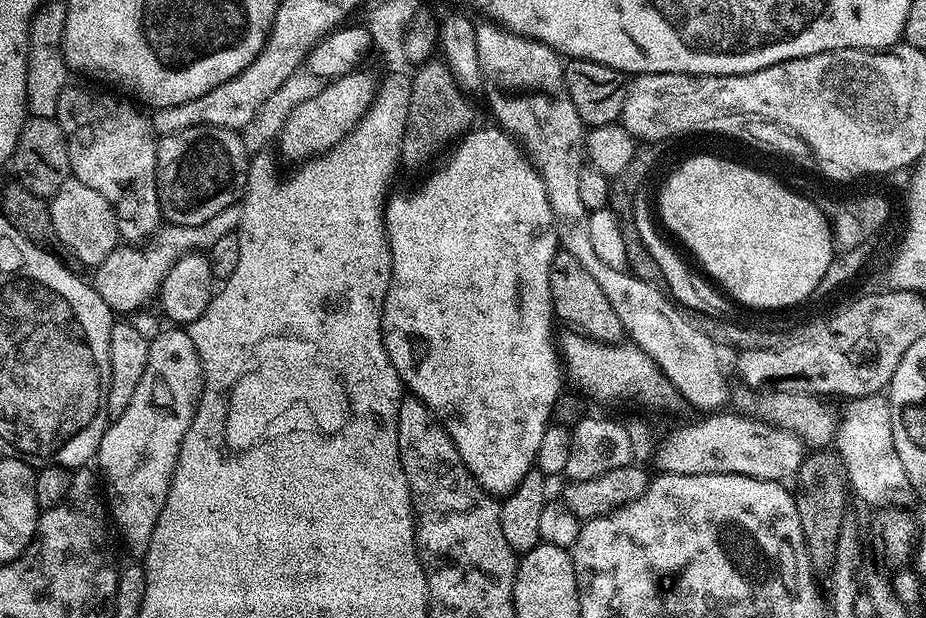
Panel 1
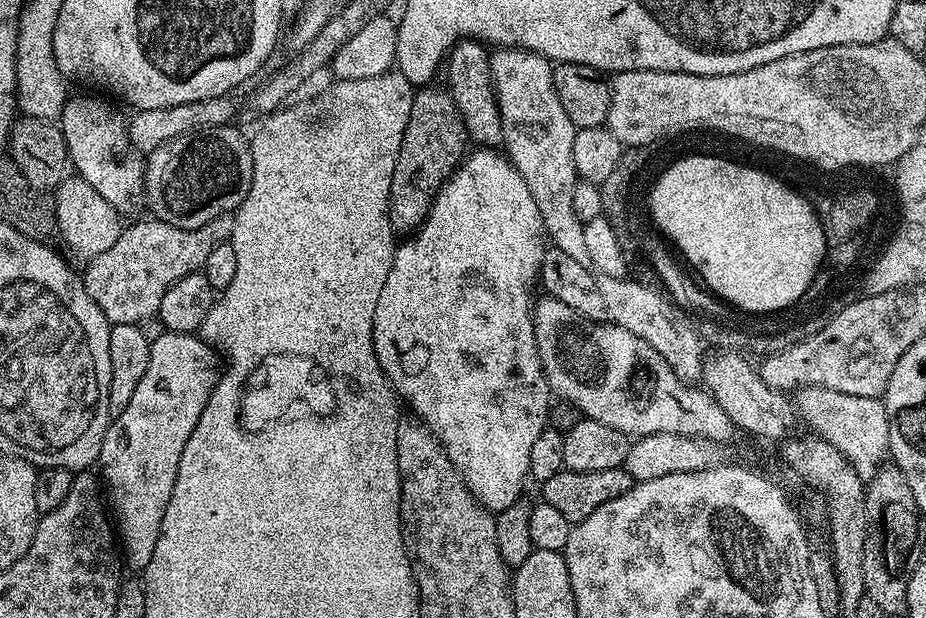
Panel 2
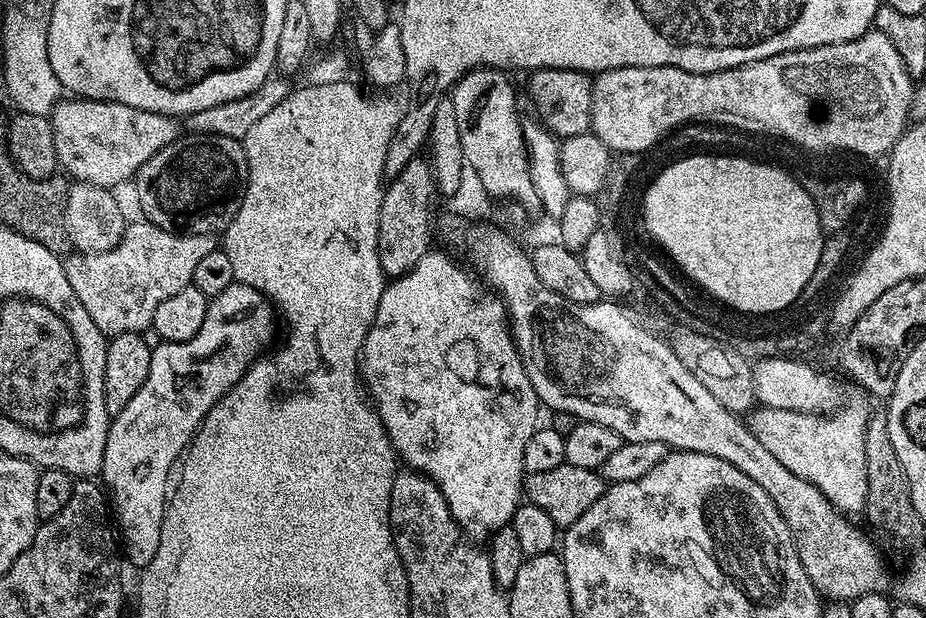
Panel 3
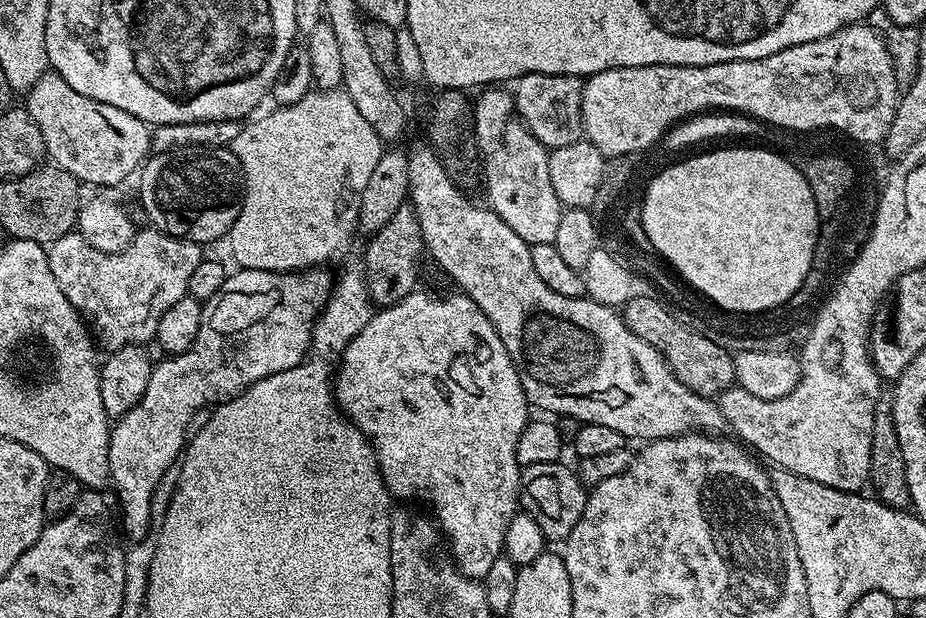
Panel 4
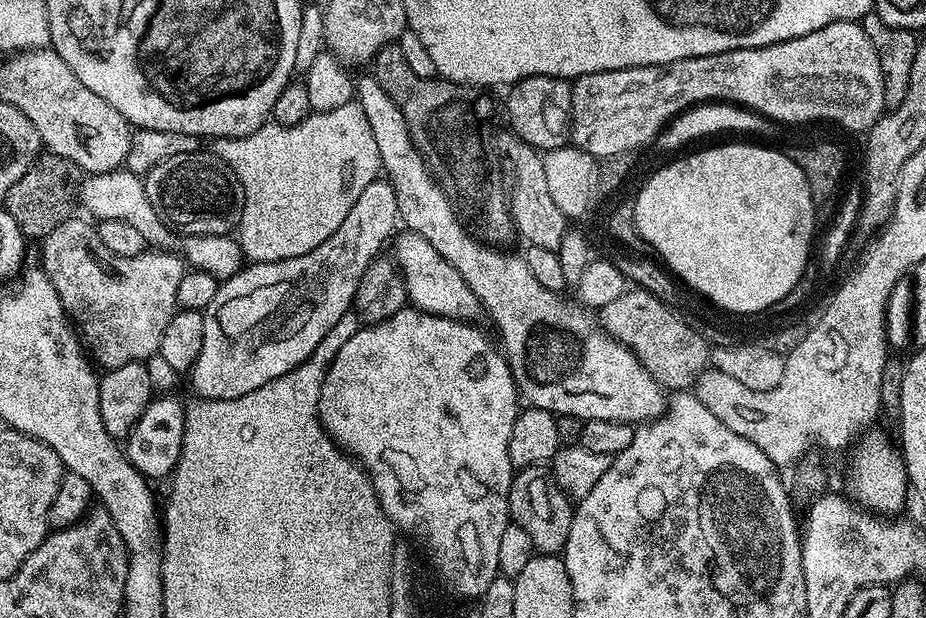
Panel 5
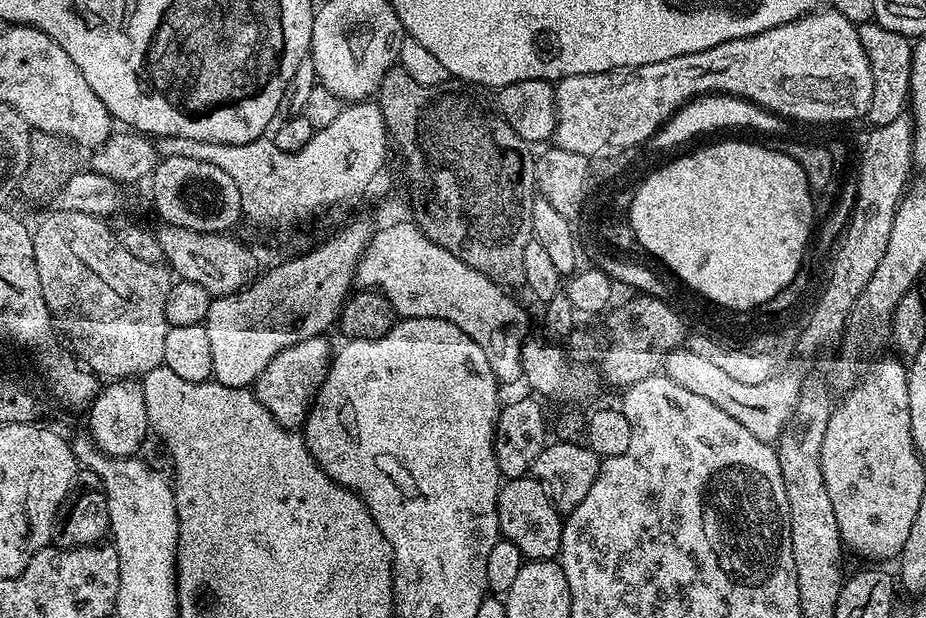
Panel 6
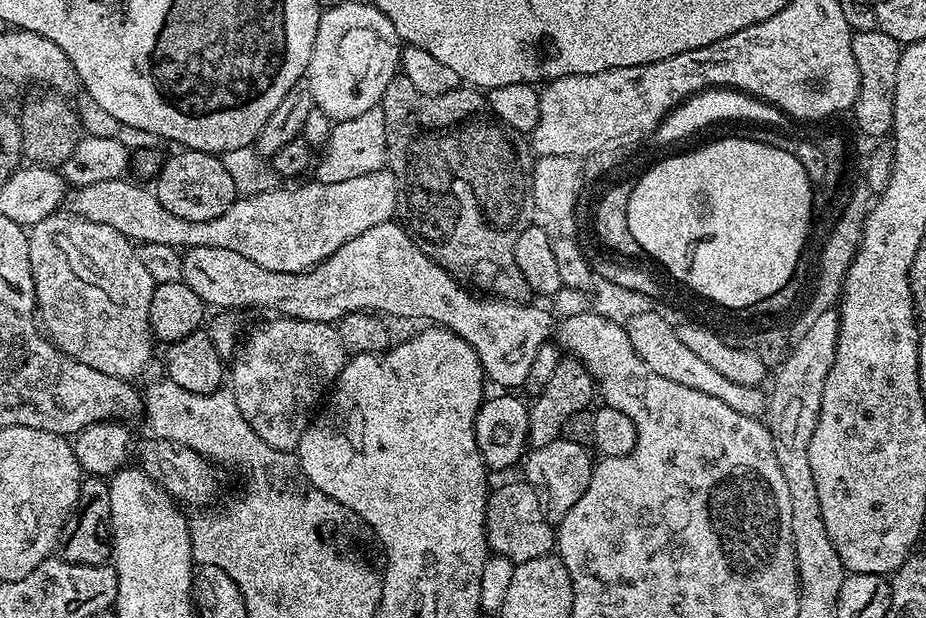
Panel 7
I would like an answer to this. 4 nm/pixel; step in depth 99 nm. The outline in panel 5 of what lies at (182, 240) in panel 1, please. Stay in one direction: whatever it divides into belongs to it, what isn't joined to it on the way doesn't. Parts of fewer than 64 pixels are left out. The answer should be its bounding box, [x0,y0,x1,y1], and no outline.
[42,218,186,369]

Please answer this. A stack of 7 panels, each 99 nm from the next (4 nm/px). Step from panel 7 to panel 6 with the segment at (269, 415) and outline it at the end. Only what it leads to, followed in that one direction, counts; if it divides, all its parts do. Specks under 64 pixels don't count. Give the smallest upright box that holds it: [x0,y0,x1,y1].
[255,336,334,429]

